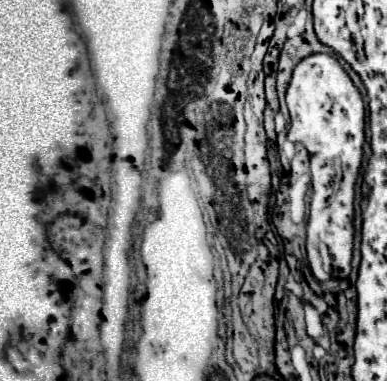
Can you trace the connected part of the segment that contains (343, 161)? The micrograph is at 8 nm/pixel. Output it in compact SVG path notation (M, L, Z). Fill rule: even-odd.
M315 53L301 59L293 69L293 77L287 87L287 107L291 113L287 139L303 143L311 153L313 195L307 221L309 267L319 281L329 279L319 253L319 245L327 245L335 277L345 279L351 271L353 199L365 143L365 105L361 93L335 57Z

